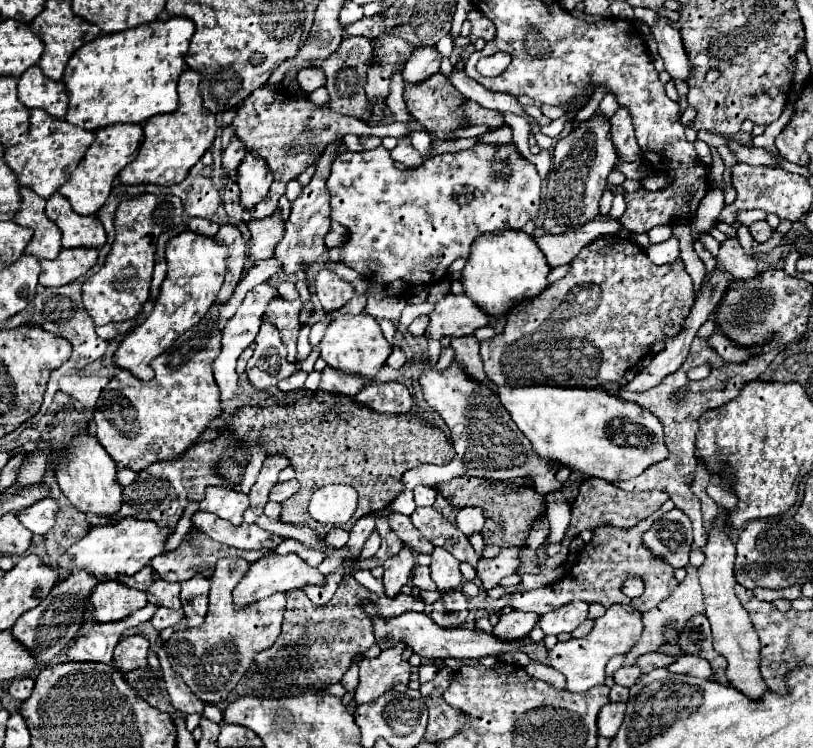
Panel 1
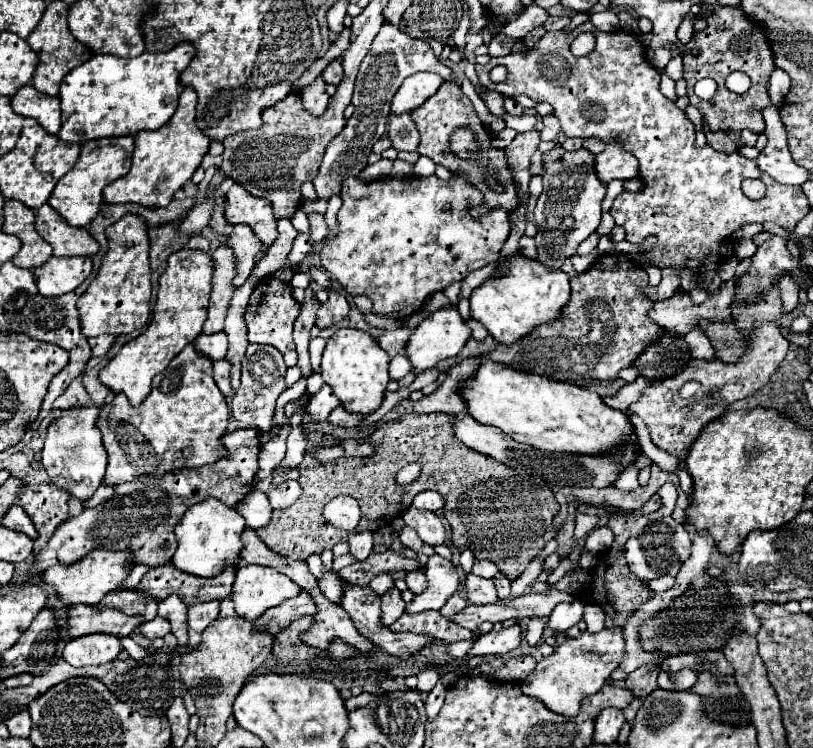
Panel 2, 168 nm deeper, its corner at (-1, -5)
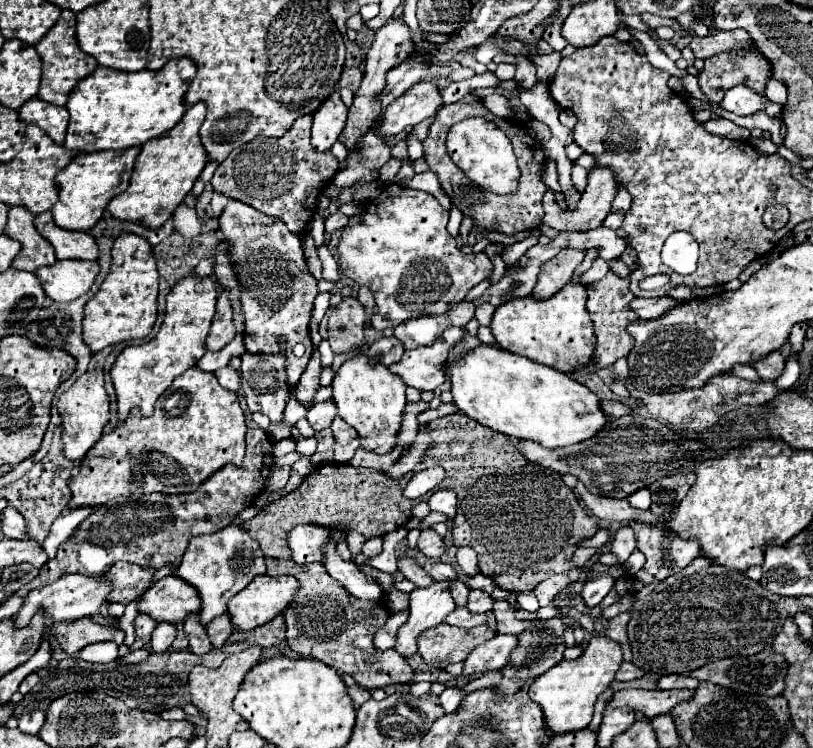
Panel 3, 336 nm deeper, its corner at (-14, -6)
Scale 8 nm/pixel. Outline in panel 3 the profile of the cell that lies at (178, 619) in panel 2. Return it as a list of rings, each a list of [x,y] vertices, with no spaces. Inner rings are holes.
[[[188,614],[188,618],[184,618],[184,632],[190,640],[190,650],[194,654],[204,654],[212,648],[206,628],[200,626],[200,618],[196,618],[196,614]]]

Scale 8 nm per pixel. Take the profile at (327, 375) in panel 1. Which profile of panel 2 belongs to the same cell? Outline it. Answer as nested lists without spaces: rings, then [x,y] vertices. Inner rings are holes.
[[[325,385],[321,387],[319,393],[309,397],[307,403],[307,413],[315,419],[315,421],[325,421],[327,415],[339,405],[339,401],[335,401],[335,393],[331,393],[331,389],[327,389]]]

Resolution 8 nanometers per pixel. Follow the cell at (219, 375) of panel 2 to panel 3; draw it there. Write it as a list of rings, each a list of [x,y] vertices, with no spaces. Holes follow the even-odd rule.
[[[220,368],[214,374],[216,374],[216,378],[218,378],[222,388],[238,392],[238,388],[240,388],[240,374],[234,368]]]

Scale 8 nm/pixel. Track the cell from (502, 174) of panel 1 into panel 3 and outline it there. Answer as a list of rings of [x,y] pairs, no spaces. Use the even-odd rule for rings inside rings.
[[[390,182],[376,198],[364,202],[362,208],[364,214],[352,216],[342,228],[338,244],[338,266],[358,286],[368,286],[372,290],[378,314],[370,318],[370,324],[376,330],[382,332],[386,328],[396,328],[410,318],[444,314],[452,304],[464,300],[472,286],[480,284],[492,274],[492,262],[484,252],[464,254],[462,250],[456,250],[456,238],[446,230],[448,210],[444,210],[432,194]]]

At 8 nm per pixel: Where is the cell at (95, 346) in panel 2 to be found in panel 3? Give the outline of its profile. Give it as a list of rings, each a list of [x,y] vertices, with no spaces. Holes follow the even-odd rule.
[[[106,346],[104,350],[96,352],[90,360],[90,366],[86,370],[86,374],[82,374],[58,400],[58,412],[62,416],[62,446],[64,446],[64,456],[74,462],[80,464],[84,454],[90,450],[90,446],[94,446],[94,442],[102,436],[102,430],[106,426],[106,422],[110,420],[110,410],[108,410],[108,394],[104,390],[104,376],[102,376],[102,368],[106,362],[106,356],[112,352],[112,346]],[[92,374],[100,374],[100,378],[92,378]]]

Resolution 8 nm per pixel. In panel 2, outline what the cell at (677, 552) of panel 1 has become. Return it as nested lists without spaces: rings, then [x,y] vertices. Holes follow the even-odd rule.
[[[667,517],[663,521],[645,525],[637,537],[631,537],[625,543],[623,551],[625,551],[631,573],[635,573],[639,579],[655,579],[661,575],[675,577],[681,563],[691,555],[691,541],[689,541],[685,527],[677,521],[673,521],[671,517]]]

